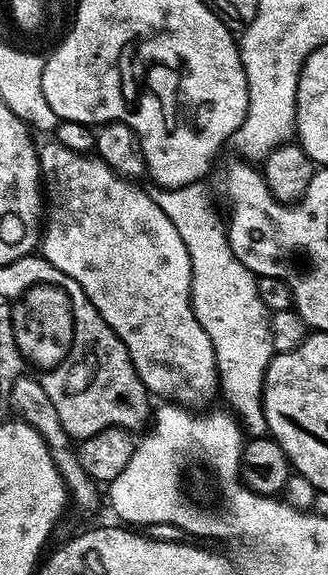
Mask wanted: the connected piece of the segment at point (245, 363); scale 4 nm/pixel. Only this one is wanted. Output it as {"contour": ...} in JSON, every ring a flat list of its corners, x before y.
{"contour":[[203,183,187,184,185,188,174,188,171,191,156,190,151,195,154,202,162,206,162,214,166,214,170,222,174,222,174,230,178,230,182,242,186,242,192,271,192,309,198,322,202,322,202,330,206,330,206,338,210,338,210,346,214,346,219,395,222,400,224,396,225,402,232,407,231,415,249,437,264,438,269,435,264,413,264,375,274,355,270,338,272,318,258,294,256,273,242,266,242,262,238,262,228,241,225,217,220,217,219,210,212,205,212,200,204,187]]}

